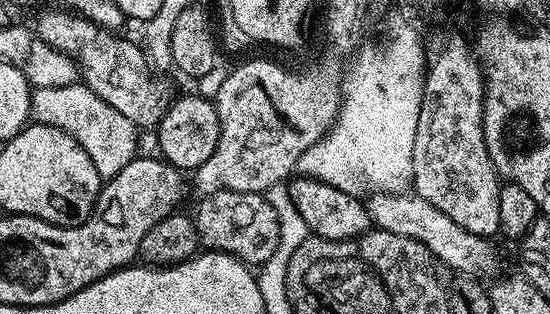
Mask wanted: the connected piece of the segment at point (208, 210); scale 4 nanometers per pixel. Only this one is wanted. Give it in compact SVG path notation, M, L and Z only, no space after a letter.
M218 191L202 196L198 201L199 208L193 211L193 218L200 244L207 251L220 251L223 255L231 255L251 265L254 259L260 264L269 261L269 257L273 257L279 248L277 213L271 202L260 192Z

